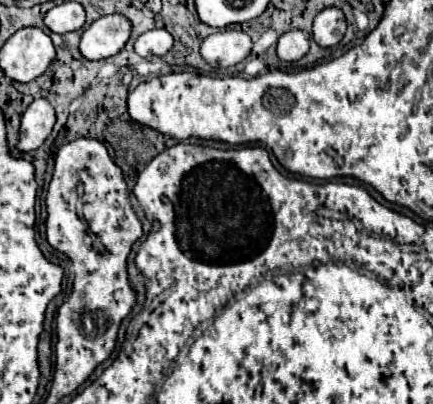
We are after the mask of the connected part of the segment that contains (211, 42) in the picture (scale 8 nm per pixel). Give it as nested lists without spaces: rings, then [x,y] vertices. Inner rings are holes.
[[[238,29],[218,31],[202,41],[200,55],[212,67],[232,67],[238,65],[252,49],[252,39]]]

